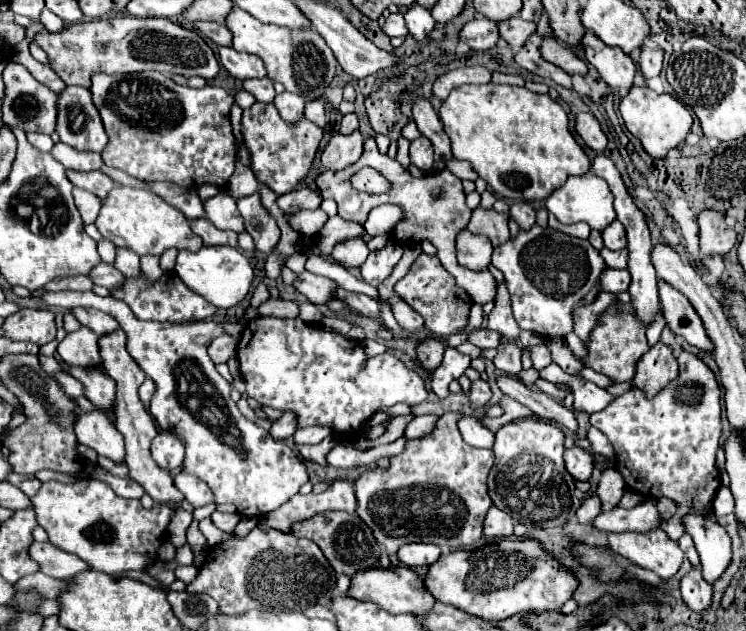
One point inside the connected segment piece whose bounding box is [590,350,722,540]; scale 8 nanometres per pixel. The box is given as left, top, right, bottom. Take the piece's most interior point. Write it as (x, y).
(665, 447)

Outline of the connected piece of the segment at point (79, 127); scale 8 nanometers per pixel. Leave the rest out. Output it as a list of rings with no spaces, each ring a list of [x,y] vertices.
[[[68,86],[60,92],[60,116],[56,124],[60,142],[80,152],[102,152],[108,144],[106,130],[92,104],[90,90]]]

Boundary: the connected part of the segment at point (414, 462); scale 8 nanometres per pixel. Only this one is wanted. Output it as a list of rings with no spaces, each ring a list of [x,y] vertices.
[[[462,412],[440,416],[432,436],[408,440],[406,450],[392,456],[388,470],[370,470],[356,482],[356,514],[372,528],[378,544],[396,554],[400,546],[428,542],[448,548],[476,544],[482,538],[484,516],[492,506],[486,478],[494,464],[494,452],[466,444],[460,436],[458,422]]]

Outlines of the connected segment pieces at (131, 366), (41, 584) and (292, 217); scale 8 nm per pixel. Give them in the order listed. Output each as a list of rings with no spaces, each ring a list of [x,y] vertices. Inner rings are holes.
[[[116,330],[108,336],[102,336],[100,338],[100,356],[102,356],[104,372],[114,378],[116,390],[118,390],[112,410],[114,410],[114,418],[116,418],[114,424],[126,442],[126,466],[130,470],[130,478],[136,480],[152,496],[152,500],[156,504],[180,504],[184,500],[184,496],[180,496],[180,492],[176,492],[176,486],[174,486],[170,472],[158,468],[150,456],[150,442],[158,434],[158,430],[152,422],[152,416],[148,414],[148,410],[140,402],[138,388],[146,380],[146,374],[136,364],[136,360],[132,360],[132,356],[126,350],[126,334],[122,330]]]
[[[42,572],[30,574],[26,578],[22,578],[18,584],[18,588],[26,586],[26,588],[36,588],[40,594],[44,594],[46,598],[56,598],[62,590],[66,590],[66,582],[64,580],[56,580],[56,578],[46,578]]]
[[[302,210],[296,214],[284,214],[288,226],[300,234],[302,242],[302,252],[310,250],[312,244],[316,242],[316,234],[324,228],[328,216],[322,210]]]

